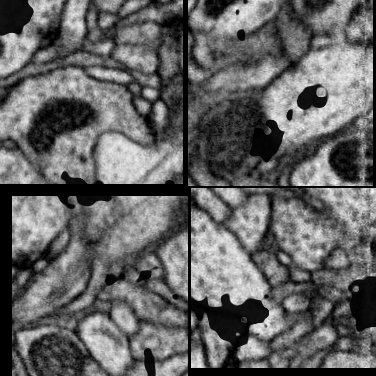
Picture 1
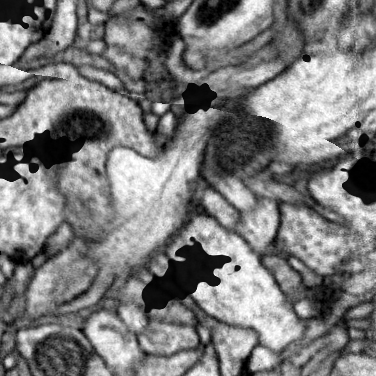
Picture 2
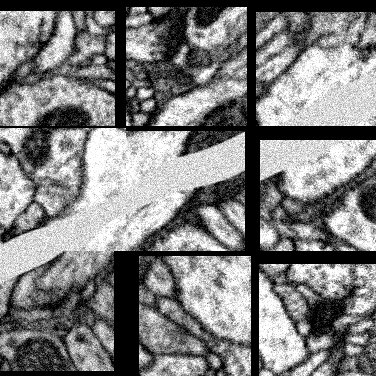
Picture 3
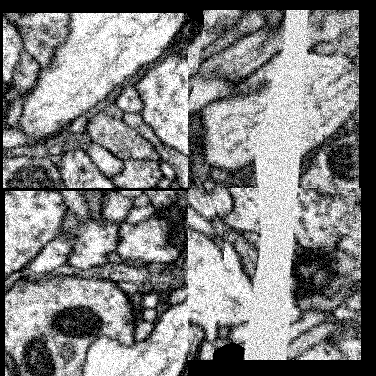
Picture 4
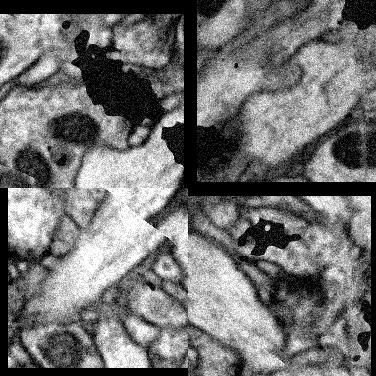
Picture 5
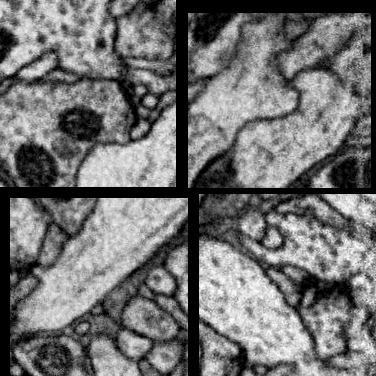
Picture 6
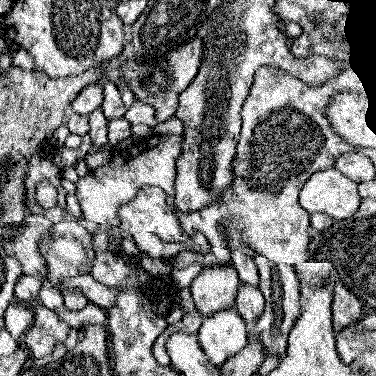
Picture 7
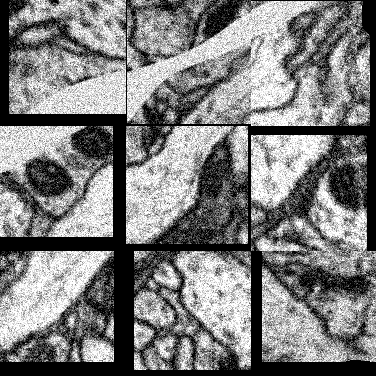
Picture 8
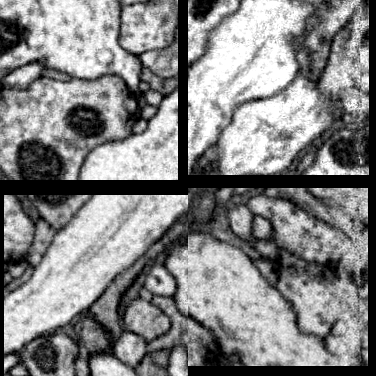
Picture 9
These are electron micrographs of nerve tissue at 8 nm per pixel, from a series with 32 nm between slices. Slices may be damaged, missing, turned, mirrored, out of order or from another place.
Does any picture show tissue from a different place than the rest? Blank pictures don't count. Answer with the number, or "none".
7

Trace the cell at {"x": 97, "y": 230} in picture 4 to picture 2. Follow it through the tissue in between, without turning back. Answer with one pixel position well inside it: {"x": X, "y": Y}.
{"x": 87, "y": 31}

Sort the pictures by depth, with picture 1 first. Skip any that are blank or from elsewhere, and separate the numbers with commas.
1, 2, 3, 4, 5, 6, 8, 9

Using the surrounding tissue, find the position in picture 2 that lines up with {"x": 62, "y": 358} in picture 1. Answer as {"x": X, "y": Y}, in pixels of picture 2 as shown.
{"x": 66, "y": 356}

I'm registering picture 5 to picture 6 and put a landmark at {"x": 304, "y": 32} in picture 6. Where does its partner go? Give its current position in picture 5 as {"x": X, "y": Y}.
{"x": 308, "y": 6}

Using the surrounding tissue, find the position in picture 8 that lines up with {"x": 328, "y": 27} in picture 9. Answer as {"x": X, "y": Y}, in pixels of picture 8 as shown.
{"x": 327, "y": 43}

